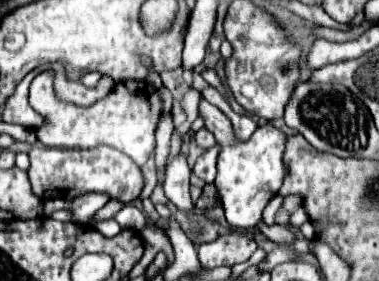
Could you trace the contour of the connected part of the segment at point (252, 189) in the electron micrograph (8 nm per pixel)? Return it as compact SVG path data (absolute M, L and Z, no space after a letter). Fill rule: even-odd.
M202 96L198 104L198 116L204 118L204 126L216 136L218 144L222 144L222 152L218 156L218 174L216 174L214 184L222 198L226 220L234 228L252 230L256 228L258 220L262 220L262 210L266 208L266 204L272 200L272 196L278 194L282 186L284 172L286 172L284 162L282 162L286 134L274 128L272 124L266 124L262 128L256 128L250 140L236 142L230 120Z

